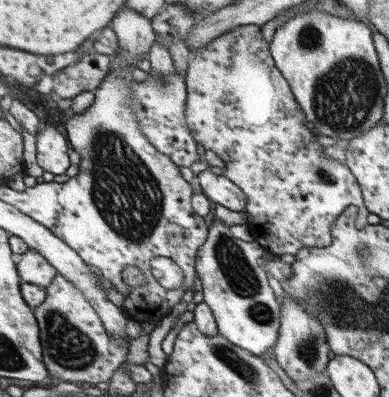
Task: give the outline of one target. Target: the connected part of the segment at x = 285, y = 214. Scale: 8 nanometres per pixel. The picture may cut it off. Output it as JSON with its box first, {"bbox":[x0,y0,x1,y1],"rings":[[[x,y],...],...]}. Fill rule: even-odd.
{"bbox":[186,24,368,258],"rings":[[[246,24],[238,26],[220,35],[218,38],[211,40],[202,49],[198,49],[193,53],[190,53],[188,59],[188,73],[186,75],[186,88],[187,88],[187,101],[186,101],[186,118],[188,128],[191,130],[195,141],[206,150],[213,150],[219,157],[223,158],[225,162],[225,168],[223,175],[229,177],[234,184],[237,184],[242,192],[245,192],[247,198],[247,213],[252,216],[252,220],[247,222],[248,229],[257,244],[260,244],[266,251],[274,254],[277,258],[282,255],[290,254],[297,256],[298,252],[302,249],[309,248],[326,248],[332,245],[332,234],[330,227],[334,224],[334,221],[352,204],[358,207],[358,214],[356,218],[356,225],[358,229],[364,229],[368,224],[368,209],[364,208],[362,202],[362,193],[360,192],[360,182],[356,182],[357,178],[352,176],[353,172],[350,172],[346,166],[342,166],[341,163],[334,162],[334,159],[324,154],[324,147],[320,146],[312,132],[304,126],[306,124],[305,111],[298,106],[299,101],[296,99],[296,94],[292,91],[292,87],[289,81],[285,79],[285,76],[274,66],[274,60],[270,56],[270,50],[268,50],[268,42],[262,38],[260,34],[260,27],[254,24]]]}

